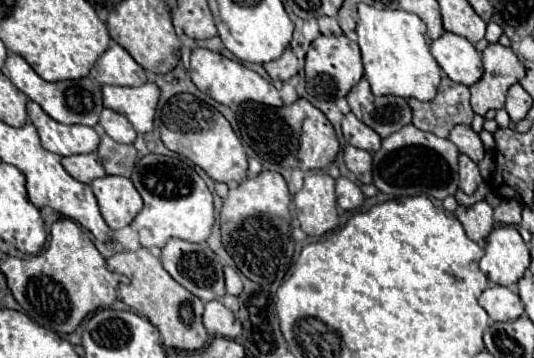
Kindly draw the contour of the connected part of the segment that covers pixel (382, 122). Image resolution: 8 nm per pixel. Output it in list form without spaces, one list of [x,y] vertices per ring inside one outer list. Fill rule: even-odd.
[[[360,79],[350,93],[346,95],[352,113],[372,127],[380,137],[392,135],[396,129],[402,129],[412,121],[412,109],[404,97],[384,95],[376,97],[370,91],[366,79]]]

